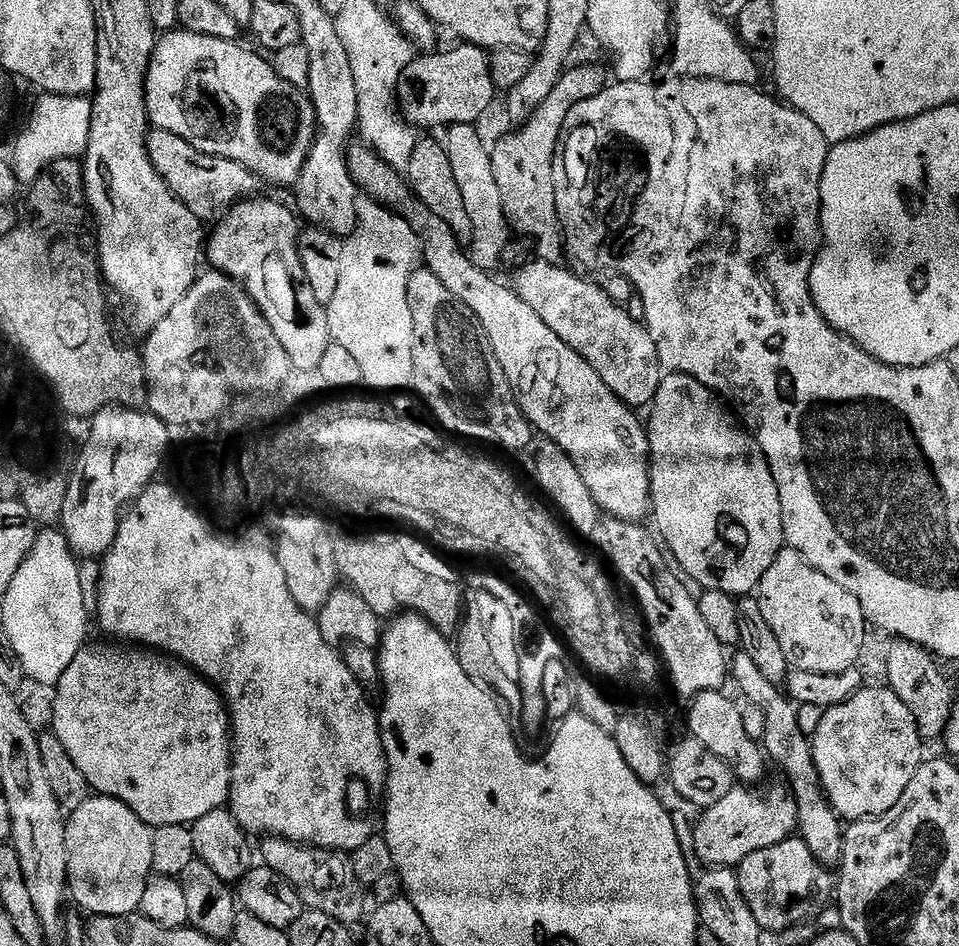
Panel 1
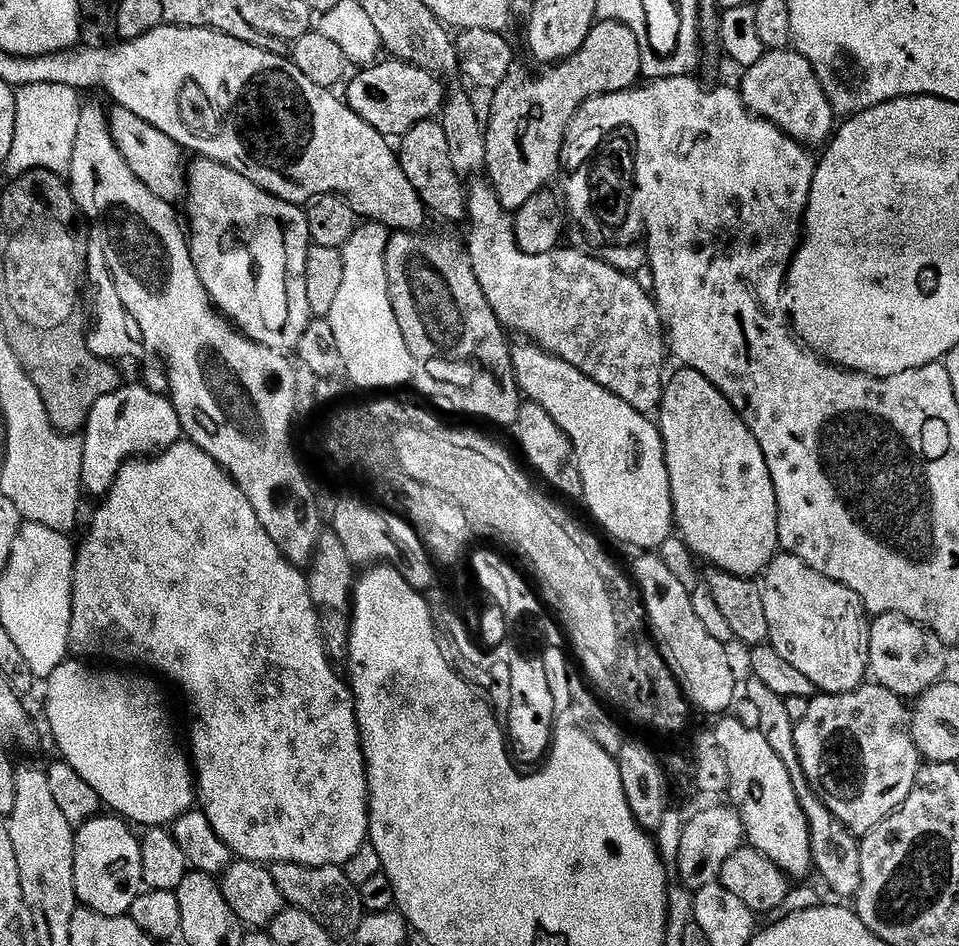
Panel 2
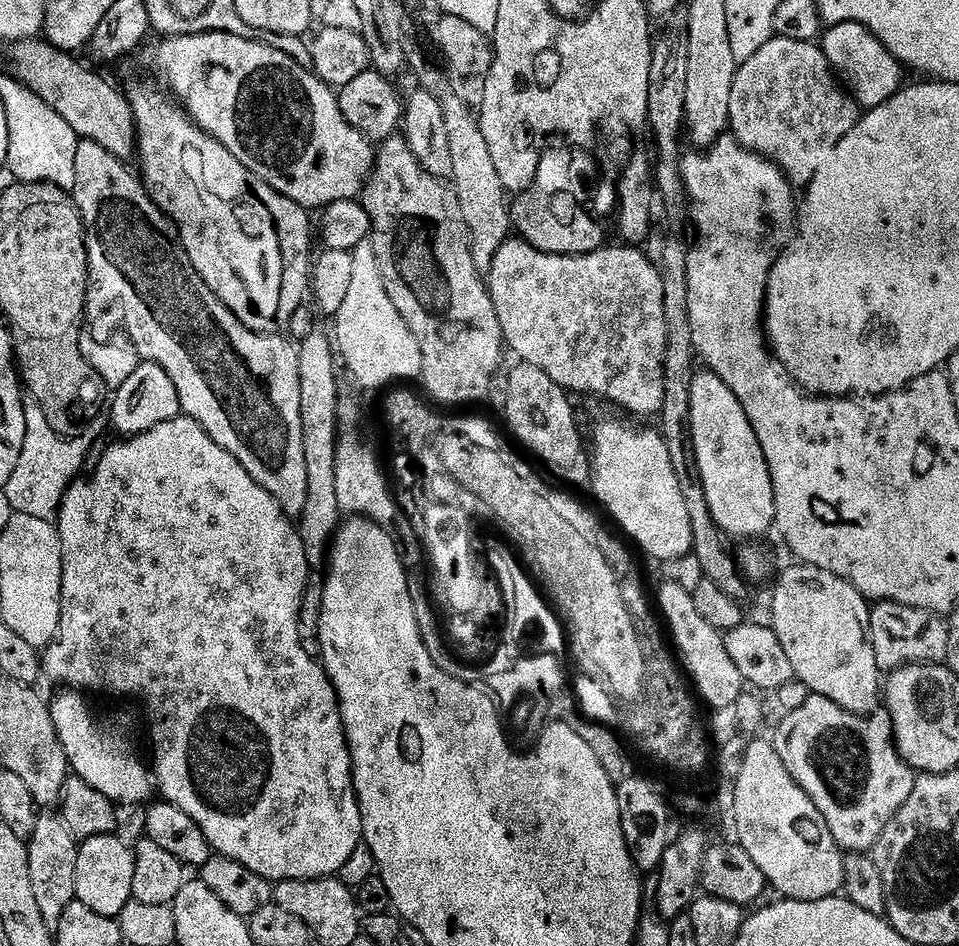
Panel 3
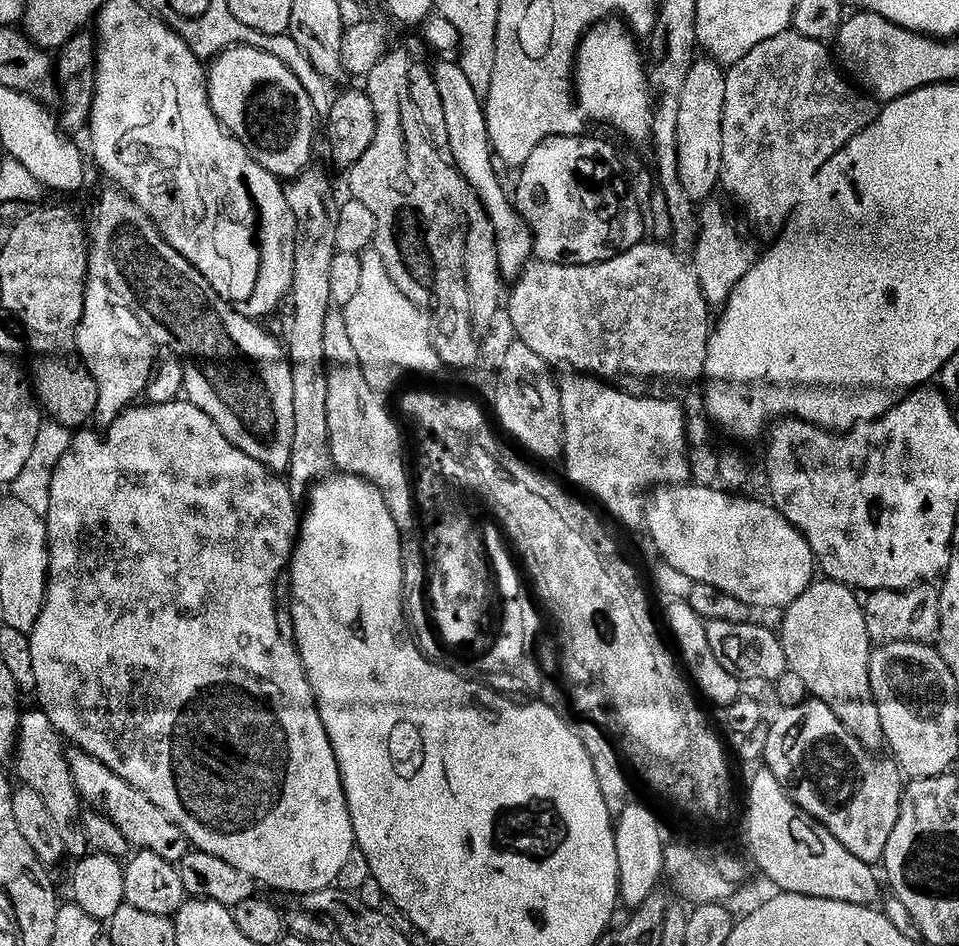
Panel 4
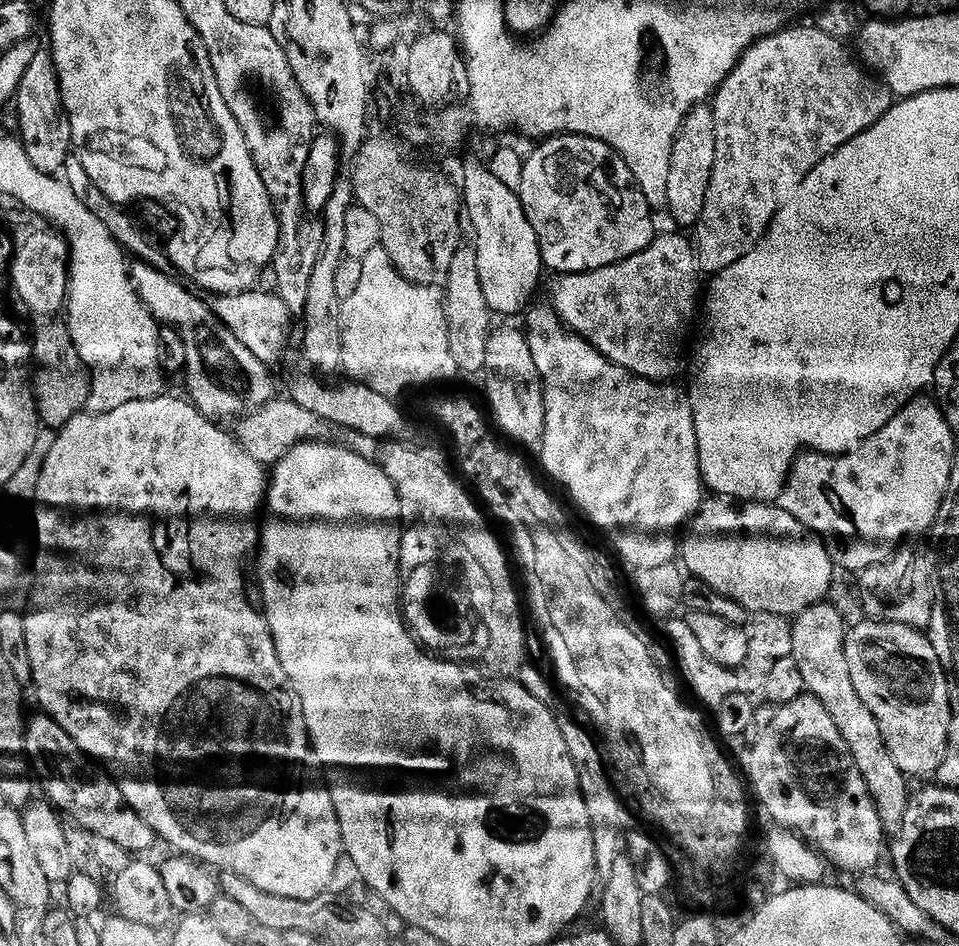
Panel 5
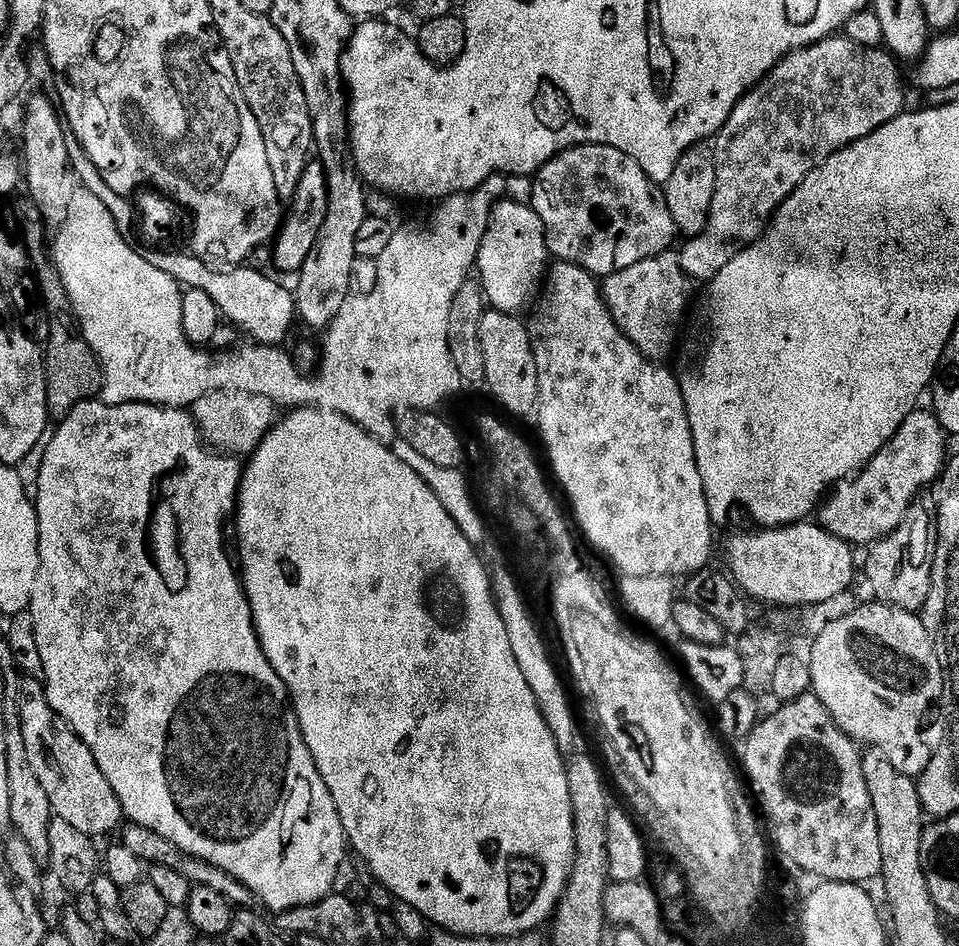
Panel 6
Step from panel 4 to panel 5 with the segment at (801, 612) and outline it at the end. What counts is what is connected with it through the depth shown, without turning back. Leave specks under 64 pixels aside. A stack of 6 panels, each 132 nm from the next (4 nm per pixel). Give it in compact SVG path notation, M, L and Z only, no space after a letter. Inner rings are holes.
M818 603L795 617L791 625L791 656L798 662L798 670L802 670L805 689L826 706L830 718L834 718L834 726L838 726L838 734L842 734L842 742L850 746L854 766L858 766L858 774L862 774L870 790L870 798L878 810L885 833L895 834L906 818L910 780L902 770L898 770L898 762L894 762L894 754L890 754L886 738L882 738L878 718L870 714L866 702L862 702L862 698L858 698L858 690L854 690L854 678L850 678L850 666L846 666L846 623L843 614L830 603Z

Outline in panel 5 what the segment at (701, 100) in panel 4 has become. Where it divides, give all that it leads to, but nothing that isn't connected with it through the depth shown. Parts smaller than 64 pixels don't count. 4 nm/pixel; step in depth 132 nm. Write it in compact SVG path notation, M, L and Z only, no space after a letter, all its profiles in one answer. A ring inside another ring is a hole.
M711 107L693 108L676 135L674 150L670 154L670 178L668 179L668 207L670 214L682 227L691 229L702 218L706 206L706 190L710 190L710 174L714 174L714 150L716 131Z

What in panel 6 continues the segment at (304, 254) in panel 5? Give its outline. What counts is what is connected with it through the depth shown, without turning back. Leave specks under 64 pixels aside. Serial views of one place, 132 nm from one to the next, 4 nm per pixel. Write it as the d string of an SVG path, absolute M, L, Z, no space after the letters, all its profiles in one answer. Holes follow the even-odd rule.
M236 14L217 22L216 26L222 26L216 29L226 54L230 54L242 98L246 98L246 106L250 106L254 118L258 118L262 155L270 161L279 199L291 201L294 190L298 190L298 181L313 155L314 145L310 109L306 104L302 82L294 68L290 46L268 16ZM236 24L248 24L248 28L236 28Z

